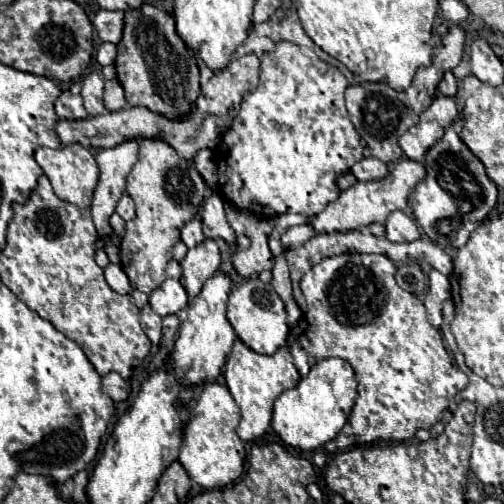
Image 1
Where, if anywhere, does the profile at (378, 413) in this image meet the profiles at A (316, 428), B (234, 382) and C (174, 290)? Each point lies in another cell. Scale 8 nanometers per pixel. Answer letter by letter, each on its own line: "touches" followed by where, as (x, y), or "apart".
A: touches (357, 389)
B: touches (293, 360)
C: apart

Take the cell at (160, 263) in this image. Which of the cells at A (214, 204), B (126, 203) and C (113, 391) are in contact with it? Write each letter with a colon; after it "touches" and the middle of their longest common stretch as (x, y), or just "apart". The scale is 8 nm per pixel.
A: touches (202, 204)
B: touches (134, 206)
C: apart

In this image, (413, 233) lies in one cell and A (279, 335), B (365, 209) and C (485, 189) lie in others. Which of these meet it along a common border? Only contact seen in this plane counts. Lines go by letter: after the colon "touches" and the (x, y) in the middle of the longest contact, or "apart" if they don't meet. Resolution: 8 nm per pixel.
A: apart
B: touches (387, 217)
C: touches (419, 227)

